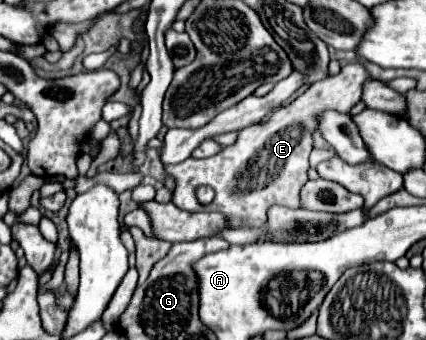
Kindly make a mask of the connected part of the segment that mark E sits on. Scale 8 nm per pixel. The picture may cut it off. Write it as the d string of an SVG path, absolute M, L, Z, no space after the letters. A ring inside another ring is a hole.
M363 62L345 64L337 76L327 78L309 86L297 100L289 106L281 106L273 112L269 122L261 122L249 128L243 128L235 144L223 148L219 154L195 160L187 158L185 162L165 166L165 170L175 178L177 188L173 192L173 204L187 212L221 212L227 218L237 216L237 226L263 226L267 220L267 210L275 204L297 208L299 192L309 180L309 154L313 148L311 134L317 130L317 114L321 110L349 112L363 94L363 84L371 80ZM211 186L215 198L211 204L203 206L197 200L197 188Z

